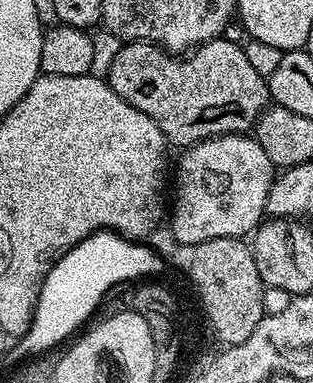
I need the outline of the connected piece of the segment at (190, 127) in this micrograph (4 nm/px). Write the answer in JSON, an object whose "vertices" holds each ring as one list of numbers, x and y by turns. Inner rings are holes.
{"vertices":[[225,39,208,41,191,50,186,59,180,55,173,55,167,49,152,44,151,41,129,41,124,43,115,55,107,75,109,87,130,107,142,111,142,115,150,115,160,124,160,130,165,138,179,147,197,145,207,137,221,137,227,133,247,134,255,126,256,118,267,109,270,104,268,82,254,66,246,60,243,44]]}

